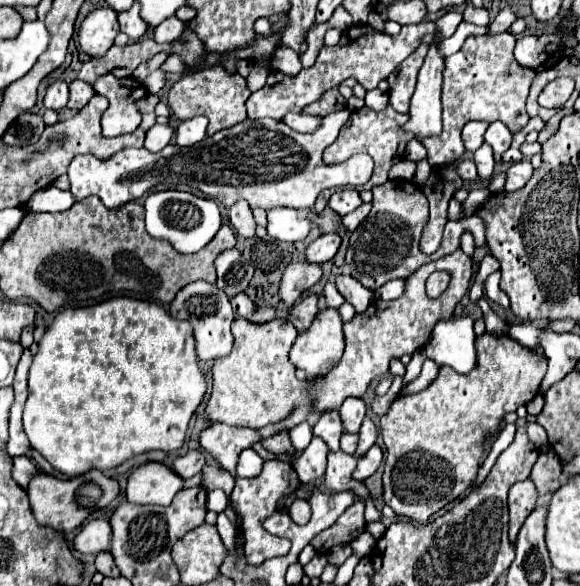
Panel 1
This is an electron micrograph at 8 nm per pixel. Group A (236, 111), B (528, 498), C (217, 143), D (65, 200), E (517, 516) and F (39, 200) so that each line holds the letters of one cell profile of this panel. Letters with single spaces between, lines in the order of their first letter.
A
B E
C
D F

